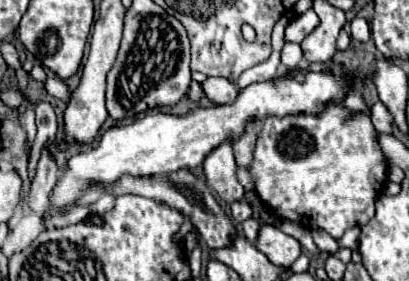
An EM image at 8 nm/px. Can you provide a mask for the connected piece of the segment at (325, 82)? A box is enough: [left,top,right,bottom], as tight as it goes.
[49,71,373,213]

